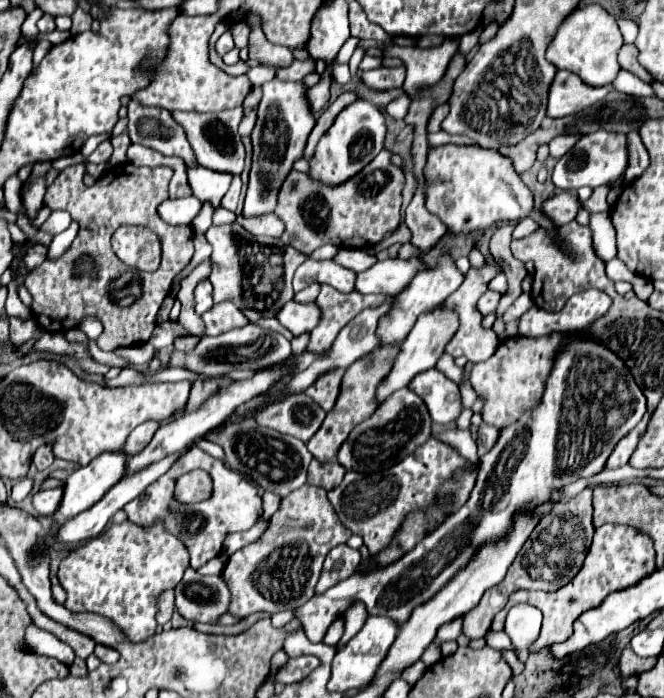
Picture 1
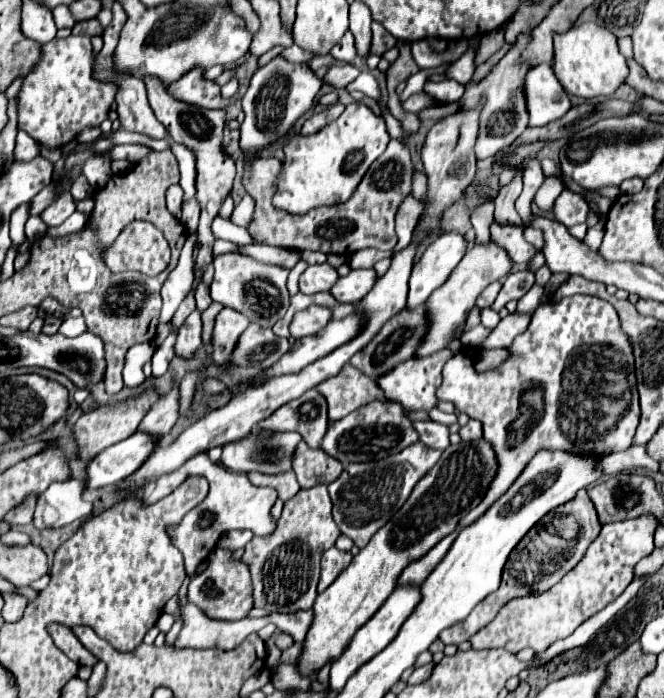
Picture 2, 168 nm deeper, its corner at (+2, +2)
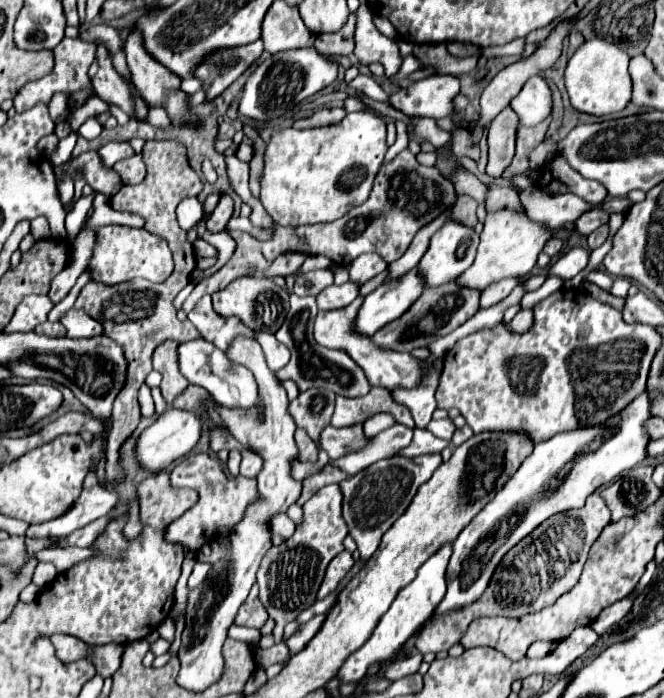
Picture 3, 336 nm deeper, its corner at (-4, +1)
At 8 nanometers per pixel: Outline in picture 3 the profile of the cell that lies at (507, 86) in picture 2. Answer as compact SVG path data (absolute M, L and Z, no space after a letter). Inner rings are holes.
M506 107L490 125L488 131L488 147L490 147L490 157L488 157L488 167L486 173L490 177L500 179L502 171L510 165L514 147L516 147L516 127L518 127L518 115Z

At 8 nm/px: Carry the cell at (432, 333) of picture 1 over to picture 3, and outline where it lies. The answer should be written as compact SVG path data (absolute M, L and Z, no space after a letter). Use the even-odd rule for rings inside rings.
M500 209L494 213L486 215L484 231L480 233L480 245L478 245L478 255L474 263L456 279L458 285L472 287L472 289L484 289L492 281L500 281L506 277L524 277L532 271L536 265L536 257L546 245L548 239L552 239L558 233L558 229L548 227L546 223L538 223L528 219L526 211L512 211L512 209Z

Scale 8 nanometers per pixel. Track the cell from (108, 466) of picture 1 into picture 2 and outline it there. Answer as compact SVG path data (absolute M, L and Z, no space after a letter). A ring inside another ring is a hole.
M134 432L130 438L102 450L86 468L86 490L116 486L142 466L154 446L156 440L152 436Z

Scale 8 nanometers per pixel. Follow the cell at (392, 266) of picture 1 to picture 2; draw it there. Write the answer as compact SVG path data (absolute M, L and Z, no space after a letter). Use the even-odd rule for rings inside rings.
M374 268L352 270L348 276L340 278L330 292L340 302L356 304L356 302L360 302L370 292L370 288L374 288L376 282L378 282L378 274L376 274Z

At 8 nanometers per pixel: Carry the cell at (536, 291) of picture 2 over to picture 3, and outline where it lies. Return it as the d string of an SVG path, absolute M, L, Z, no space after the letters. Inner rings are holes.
M574 247L572 251L568 251L564 257L560 257L550 267L548 275L558 275L562 279L572 279L588 265L588 257L590 257L590 253L584 247Z

